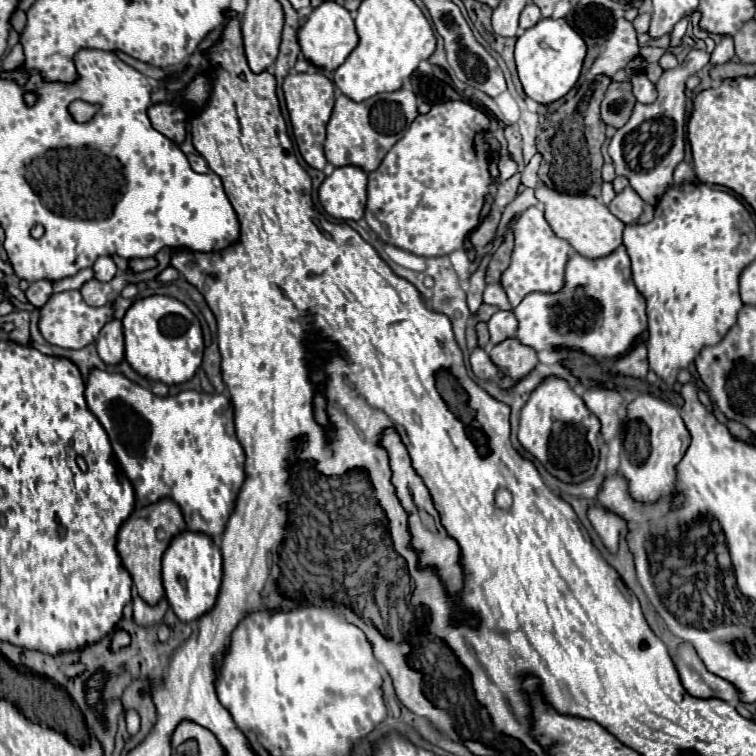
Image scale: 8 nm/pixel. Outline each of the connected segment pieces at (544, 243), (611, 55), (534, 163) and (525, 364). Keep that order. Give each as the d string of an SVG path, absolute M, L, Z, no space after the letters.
M536 206L528 208L514 224L512 262L500 278L500 284L504 286L512 308L516 308L528 292L558 292L564 284L564 266L568 262L568 256L570 244L552 232L544 218L544 212Z
M618 18L610 32L610 36L608 36L604 52L596 58L596 62L592 64L590 72L594 76L604 74L604 76L612 78L638 52L640 52L640 46L638 46L636 30L634 30L632 22L628 22L626 18Z
M538 152L538 154L532 156L532 160L528 162L528 166L524 166L524 172L522 172L522 184L524 184L526 188L536 188L536 186L538 186L540 178L538 178L536 172L538 172L540 160L542 160L542 154Z
M514 336L510 340L502 340L502 344L494 344L490 358L498 368L506 370L506 376L502 378L504 388L510 388L516 380L530 374L530 370L534 370L534 366L538 364L536 352L532 348L526 348Z

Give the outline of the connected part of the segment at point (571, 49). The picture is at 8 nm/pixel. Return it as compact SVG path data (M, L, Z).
M542 18L516 40L516 68L526 96L538 104L550 104L566 96L580 76L584 56L586 44L566 20Z

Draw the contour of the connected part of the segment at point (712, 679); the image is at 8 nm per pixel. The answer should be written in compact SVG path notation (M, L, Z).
M682 642L678 646L676 668L678 668L678 674L680 674L684 688L692 696L696 696L696 698L720 698L732 706L738 702L738 692L734 692L734 684L708 672L706 666L702 664L702 660L698 658L698 654L694 652L692 644Z

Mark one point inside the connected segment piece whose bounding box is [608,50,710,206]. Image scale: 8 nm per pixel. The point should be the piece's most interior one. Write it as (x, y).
(646, 150)

